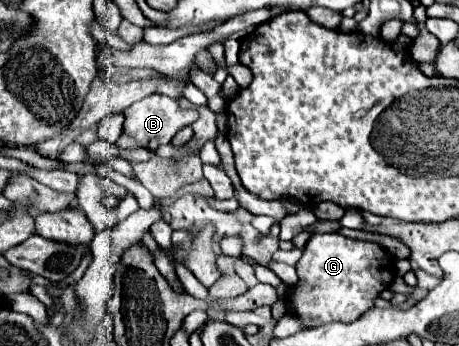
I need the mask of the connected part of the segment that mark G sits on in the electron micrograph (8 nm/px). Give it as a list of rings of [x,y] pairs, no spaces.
[[[315,233],[305,243],[297,273],[301,281],[291,289],[289,303],[291,311],[303,319],[305,327],[317,327],[331,321],[349,323],[371,309],[373,299],[389,287],[395,277],[395,259],[377,243],[349,239],[341,233]]]

